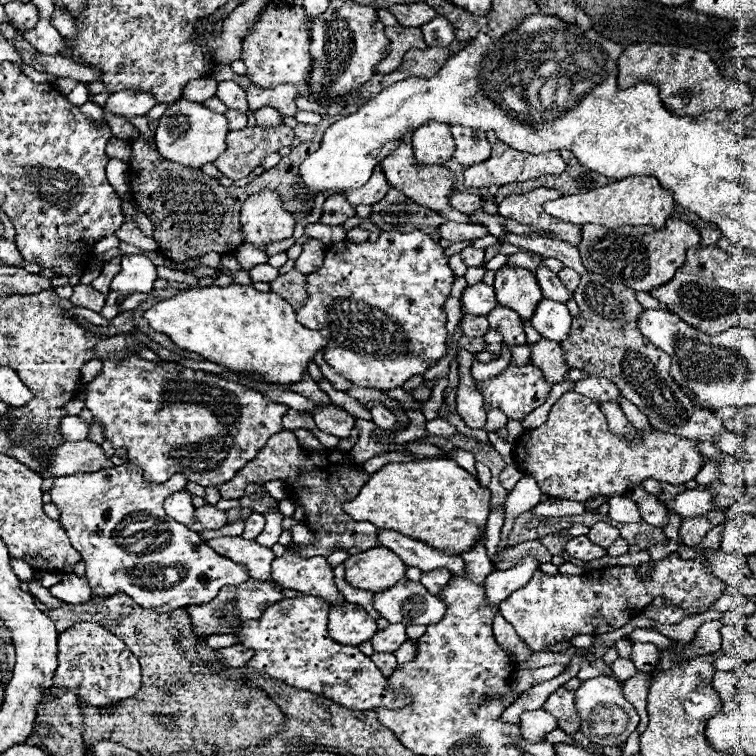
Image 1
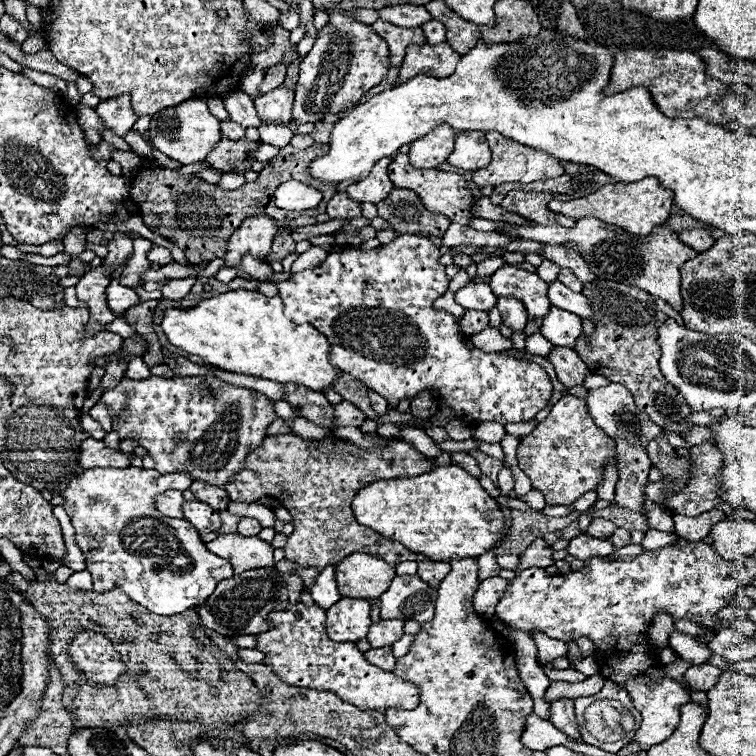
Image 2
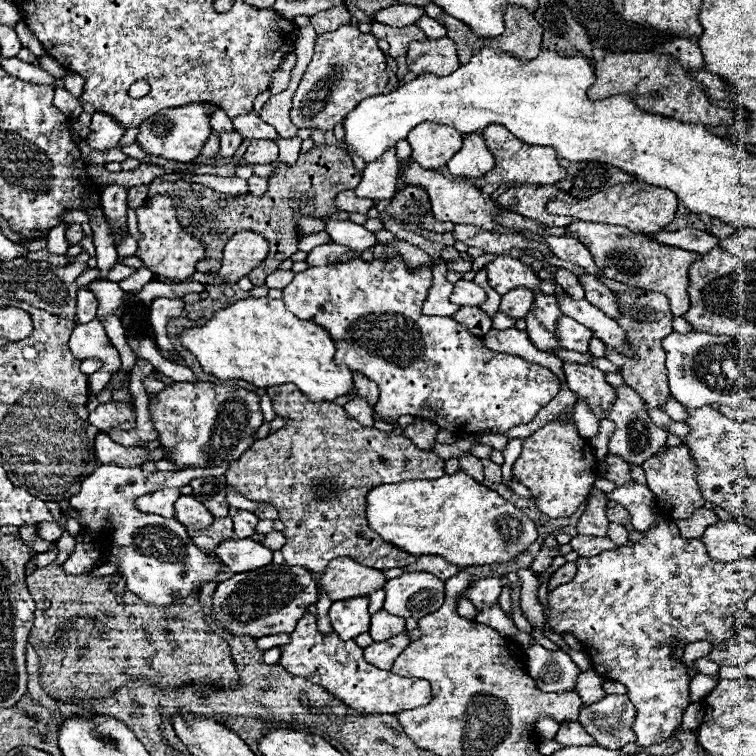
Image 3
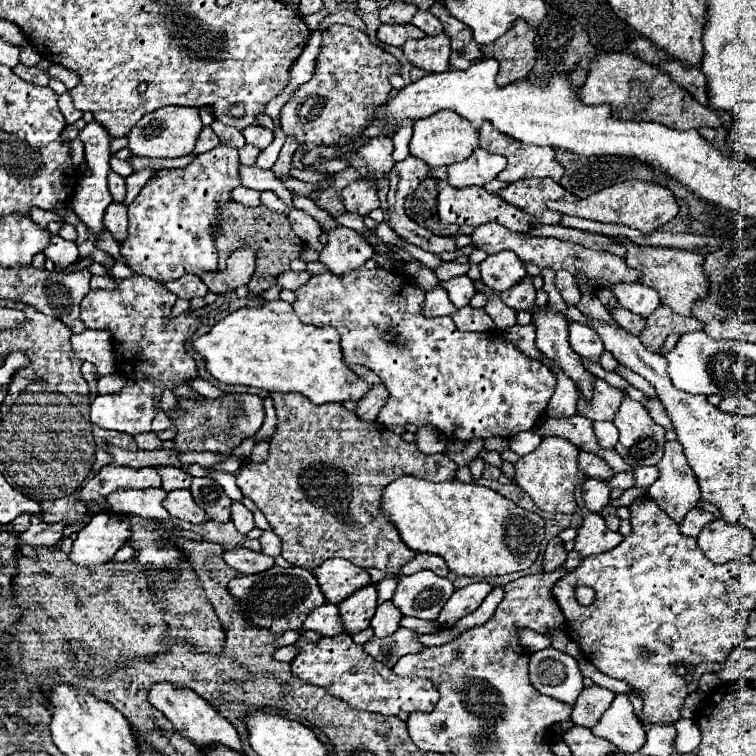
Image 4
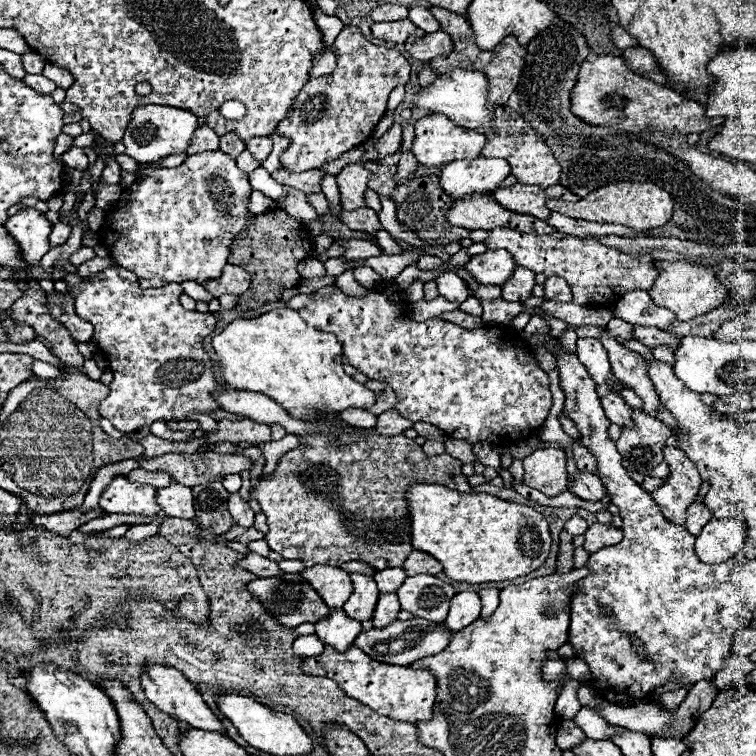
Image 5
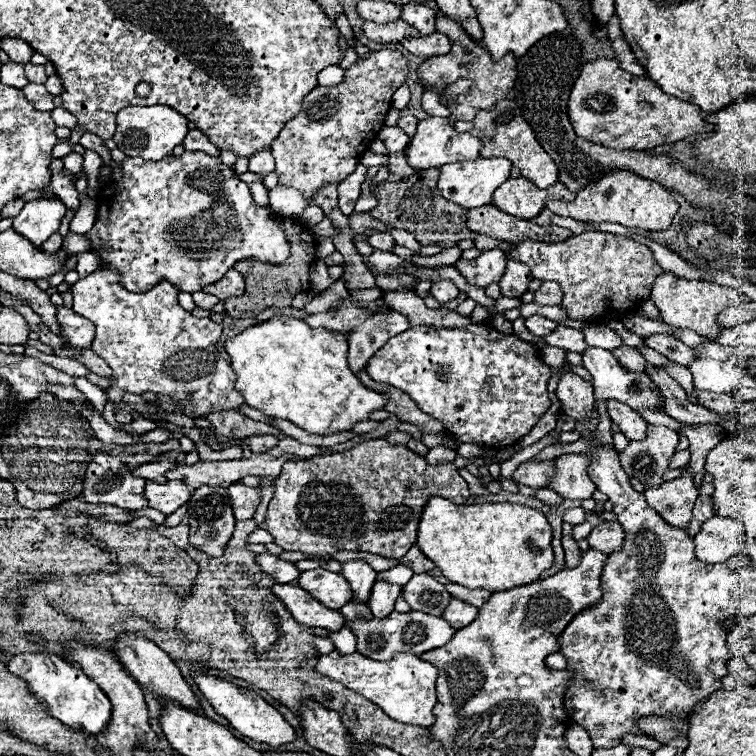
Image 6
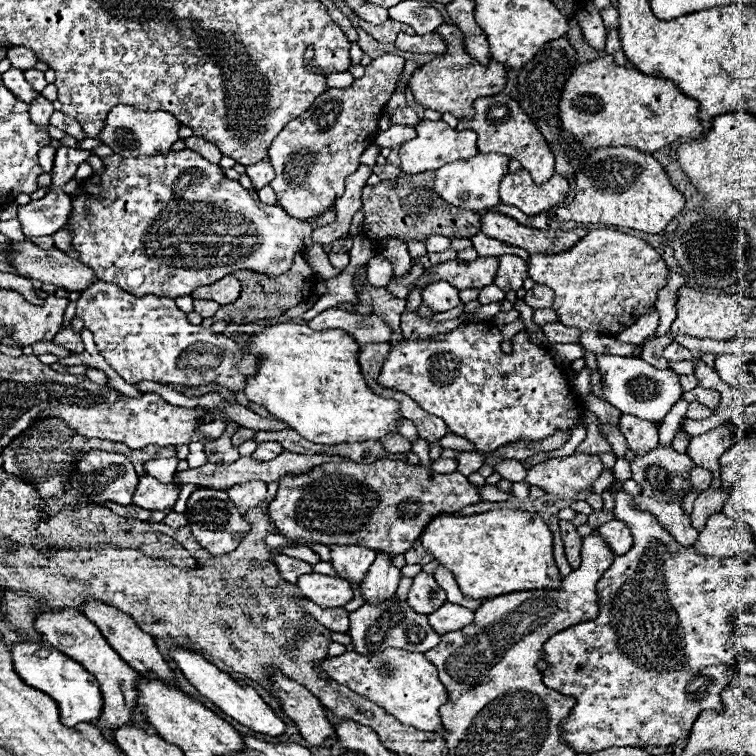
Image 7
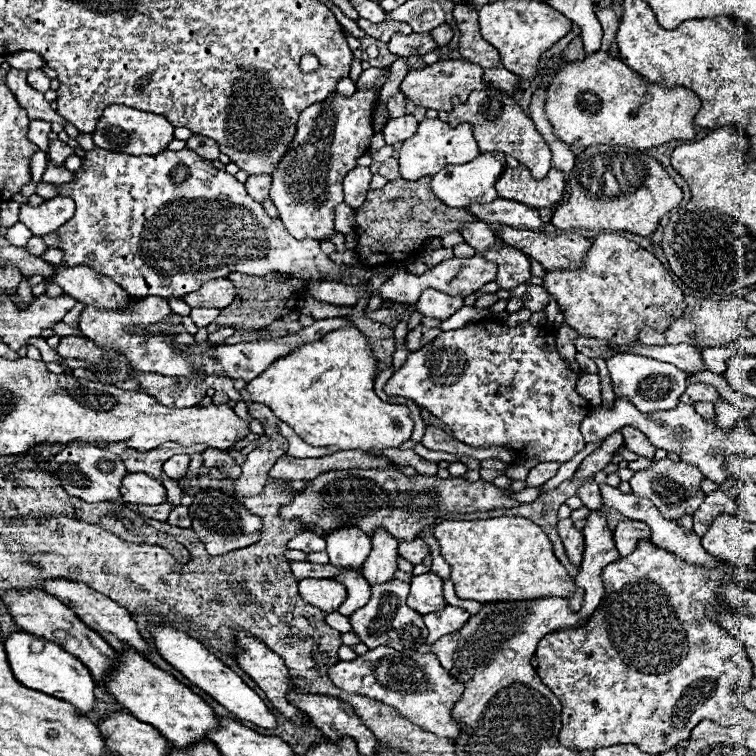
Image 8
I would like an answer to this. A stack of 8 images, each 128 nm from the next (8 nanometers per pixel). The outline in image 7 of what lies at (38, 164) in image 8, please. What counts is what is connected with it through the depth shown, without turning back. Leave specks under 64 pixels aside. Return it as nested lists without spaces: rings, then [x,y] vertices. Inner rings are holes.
[[[46,146],[44,150],[40,150],[40,154],[38,154],[38,162],[40,162],[42,172],[50,172],[50,170],[52,170],[54,154],[56,154],[56,148],[52,148],[52,146]]]

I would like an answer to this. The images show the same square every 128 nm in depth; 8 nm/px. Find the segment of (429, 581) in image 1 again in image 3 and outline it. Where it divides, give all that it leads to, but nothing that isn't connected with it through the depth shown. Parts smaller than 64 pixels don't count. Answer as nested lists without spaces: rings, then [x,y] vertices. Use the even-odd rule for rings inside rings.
[[[420,556],[412,566],[404,568],[404,570],[426,570],[426,572],[432,572],[436,574],[440,580],[446,580],[446,578],[452,578],[454,574],[458,574],[460,568],[448,564],[444,558],[440,556]]]

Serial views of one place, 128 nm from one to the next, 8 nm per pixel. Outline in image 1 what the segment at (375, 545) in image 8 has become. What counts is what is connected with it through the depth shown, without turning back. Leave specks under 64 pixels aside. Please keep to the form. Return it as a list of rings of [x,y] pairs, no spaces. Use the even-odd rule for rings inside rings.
[[[390,624],[384,630],[378,630],[370,640],[374,650],[388,650],[388,652],[398,650],[404,642],[406,642],[406,632],[402,624]]]

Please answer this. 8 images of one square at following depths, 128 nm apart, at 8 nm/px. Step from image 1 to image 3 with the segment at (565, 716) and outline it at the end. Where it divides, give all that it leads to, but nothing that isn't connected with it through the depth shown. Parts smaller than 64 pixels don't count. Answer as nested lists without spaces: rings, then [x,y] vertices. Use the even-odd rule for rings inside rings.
[[[568,722],[560,724],[560,730],[554,738],[562,746],[594,746],[596,740],[580,726],[580,722]]]

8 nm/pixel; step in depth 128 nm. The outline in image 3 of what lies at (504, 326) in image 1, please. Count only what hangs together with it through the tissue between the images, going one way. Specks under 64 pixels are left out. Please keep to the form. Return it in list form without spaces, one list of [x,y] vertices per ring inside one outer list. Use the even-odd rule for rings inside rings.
[[[520,286],[520,288],[514,288],[514,290],[510,290],[508,294],[502,296],[500,312],[518,320],[518,318],[524,318],[528,314],[532,302],[534,302],[532,290],[526,288],[526,286]]]

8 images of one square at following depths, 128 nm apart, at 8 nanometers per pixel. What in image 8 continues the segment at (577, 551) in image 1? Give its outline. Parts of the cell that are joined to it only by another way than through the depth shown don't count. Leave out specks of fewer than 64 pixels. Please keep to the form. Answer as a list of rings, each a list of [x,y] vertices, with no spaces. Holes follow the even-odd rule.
[[[636,520],[620,522],[614,530],[614,540],[616,540],[616,548],[618,548],[620,556],[632,554],[636,550],[638,542],[644,538],[652,538],[652,532],[644,522],[636,522]]]

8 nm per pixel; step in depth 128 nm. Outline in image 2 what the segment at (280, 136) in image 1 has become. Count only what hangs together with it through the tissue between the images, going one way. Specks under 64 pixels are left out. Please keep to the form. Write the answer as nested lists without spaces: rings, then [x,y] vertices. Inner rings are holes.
[[[246,138],[238,140],[238,142],[220,140],[216,144],[216,148],[212,150],[212,154],[208,154],[206,162],[212,168],[218,168],[222,172],[242,172],[242,170],[246,170],[246,166],[250,170],[252,164],[256,162],[256,158],[254,158],[256,148],[258,148],[258,142],[248,142]]]

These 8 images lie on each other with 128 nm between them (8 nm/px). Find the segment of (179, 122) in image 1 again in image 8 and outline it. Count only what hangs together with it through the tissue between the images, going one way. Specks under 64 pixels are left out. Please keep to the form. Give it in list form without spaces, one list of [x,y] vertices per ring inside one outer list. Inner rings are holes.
[[[112,104],[112,106],[106,106],[104,114],[98,118],[92,138],[94,138],[94,144],[104,150],[124,152],[132,156],[148,156],[148,154],[154,156],[154,154],[164,152],[166,146],[174,140],[174,128],[160,114],[136,110],[136,108],[122,106],[122,104]]]

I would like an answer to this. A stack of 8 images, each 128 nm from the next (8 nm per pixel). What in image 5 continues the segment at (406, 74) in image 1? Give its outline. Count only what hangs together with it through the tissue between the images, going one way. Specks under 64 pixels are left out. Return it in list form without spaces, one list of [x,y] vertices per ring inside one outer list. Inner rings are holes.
[[[432,32],[426,34],[424,38],[416,38],[416,36],[408,36],[406,42],[406,52],[422,62],[430,62],[436,56],[448,56],[452,52],[452,40],[446,32]]]

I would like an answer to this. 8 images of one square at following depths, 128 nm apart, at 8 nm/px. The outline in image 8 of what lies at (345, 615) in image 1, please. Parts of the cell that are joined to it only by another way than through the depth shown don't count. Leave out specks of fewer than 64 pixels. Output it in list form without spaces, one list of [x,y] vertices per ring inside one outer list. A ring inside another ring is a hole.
[[[344,526],[344,530],[334,530],[332,534],[324,534],[324,538],[330,564],[334,566],[360,568],[370,552],[370,538],[350,526]]]

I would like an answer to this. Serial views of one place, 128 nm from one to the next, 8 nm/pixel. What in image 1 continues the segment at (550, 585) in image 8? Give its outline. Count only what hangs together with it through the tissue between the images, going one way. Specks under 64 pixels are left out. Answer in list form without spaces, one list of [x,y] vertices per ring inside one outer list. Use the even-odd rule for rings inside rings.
[[[424,458],[418,462],[406,464],[386,464],[378,472],[370,476],[370,480],[362,486],[360,494],[344,504],[344,512],[360,522],[372,522],[384,530],[396,530],[414,540],[426,542],[434,550],[446,554],[462,554],[470,550],[478,540],[484,538],[486,518],[490,514],[490,490],[480,486],[478,480],[460,468],[450,458]]]

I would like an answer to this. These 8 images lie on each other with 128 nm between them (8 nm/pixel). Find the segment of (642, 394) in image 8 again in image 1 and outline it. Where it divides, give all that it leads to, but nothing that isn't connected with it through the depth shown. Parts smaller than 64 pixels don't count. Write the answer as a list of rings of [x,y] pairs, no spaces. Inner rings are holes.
[[[542,298],[542,302],[538,304],[538,308],[532,316],[532,326],[544,338],[554,340],[554,342],[562,342],[564,338],[568,338],[568,332],[572,326],[572,316],[564,304]]]

